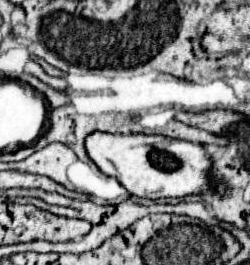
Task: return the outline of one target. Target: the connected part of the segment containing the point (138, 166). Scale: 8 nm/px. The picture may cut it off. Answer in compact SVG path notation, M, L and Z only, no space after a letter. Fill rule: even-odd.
M92 132L86 138L86 152L106 176L116 178L130 194L140 198L158 200L198 196L214 188L210 178L210 166L214 162L202 144L166 136Z

